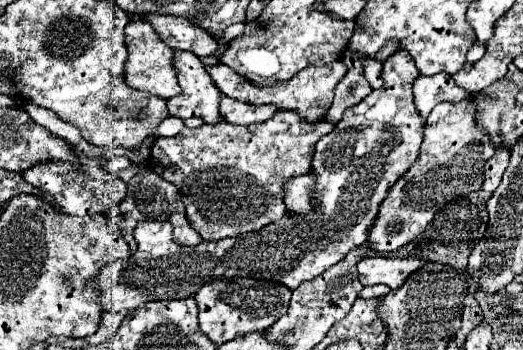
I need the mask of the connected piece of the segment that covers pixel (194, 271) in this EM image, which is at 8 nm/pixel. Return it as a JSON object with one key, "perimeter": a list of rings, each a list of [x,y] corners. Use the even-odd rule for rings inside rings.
{"perimeter":[[[399,48],[399,50],[397,50],[393,56],[389,56],[389,58],[385,60],[385,64],[383,64],[383,86],[377,88],[377,90],[373,90],[373,92],[371,92],[367,98],[363,98],[357,106],[349,108],[349,110],[343,114],[343,120],[335,126],[333,134],[327,134],[325,138],[321,138],[321,142],[317,142],[317,146],[315,146],[315,156],[313,156],[313,174],[315,174],[317,180],[315,180],[315,188],[313,188],[313,196],[311,196],[311,198],[313,198],[313,200],[311,200],[311,202],[313,202],[313,210],[311,210],[311,212],[307,212],[307,214],[293,214],[293,212],[289,212],[289,214],[283,216],[281,220],[271,222],[269,226],[263,226],[259,232],[249,232],[249,234],[241,234],[241,236],[237,236],[237,238],[225,238],[225,240],[217,240],[217,242],[205,242],[205,240],[203,240],[203,242],[197,244],[197,246],[179,246],[179,244],[175,244],[175,242],[171,240],[171,224],[169,224],[169,222],[159,222],[159,220],[155,220],[155,222],[141,222],[141,224],[135,228],[135,240],[137,240],[137,244],[139,244],[137,252],[135,252],[127,262],[125,262],[125,260],[117,260],[117,262],[113,262],[113,264],[101,268],[101,274],[97,276],[97,288],[101,290],[101,306],[103,306],[103,310],[105,310],[105,312],[119,312],[119,310],[133,310],[133,308],[137,308],[139,304],[147,304],[147,302],[151,302],[151,300],[179,300],[179,298],[189,298],[189,296],[193,296],[193,294],[199,290],[199,286],[203,286],[203,284],[207,284],[207,282],[211,282],[211,280],[215,280],[215,278],[257,278],[257,280],[275,280],[275,282],[287,286],[289,290],[295,290],[295,288],[301,286],[303,282],[313,280],[315,276],[319,276],[321,272],[325,272],[327,268],[331,268],[333,264],[337,264],[351,248],[355,248],[355,246],[367,242],[369,230],[371,230],[373,224],[375,224],[375,218],[377,218],[377,214],[379,214],[381,202],[387,198],[391,186],[413,166],[413,162],[417,160],[417,154],[419,154],[425,120],[419,116],[419,112],[417,112],[415,104],[413,104],[413,90],[411,90],[411,88],[413,88],[413,82],[419,78],[419,74],[421,74],[421,72],[417,70],[417,66],[415,66],[413,58],[407,54],[407,50],[401,50],[401,48]]]}

